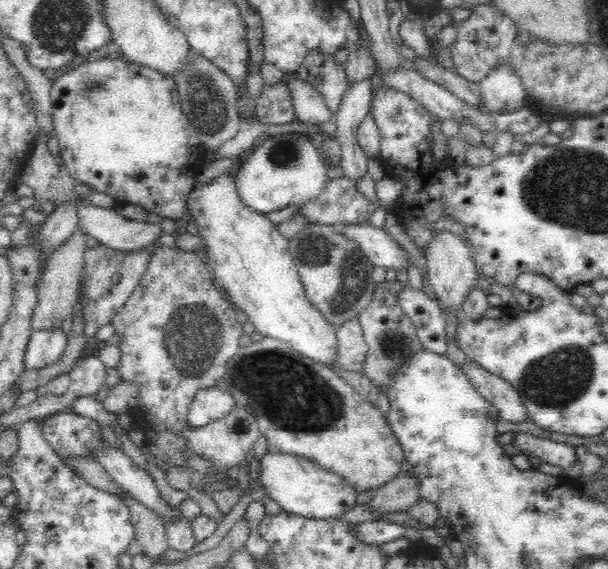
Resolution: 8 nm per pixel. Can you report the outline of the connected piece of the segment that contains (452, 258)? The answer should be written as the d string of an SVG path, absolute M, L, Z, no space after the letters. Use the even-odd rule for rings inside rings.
M448 231L437 232L428 241L425 252L427 277L432 295L437 297L437 301L444 309L456 312L465 299L465 296L477 285L477 271L475 261L468 249L467 242Z

